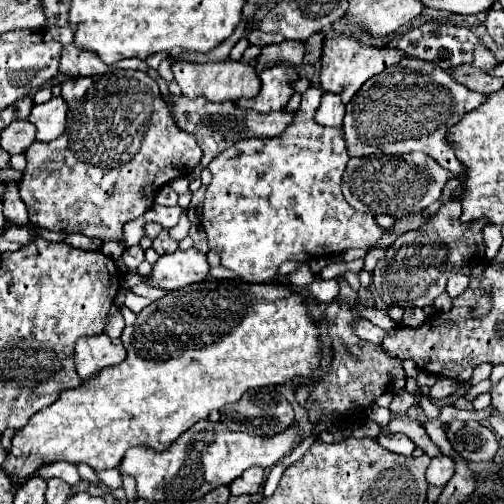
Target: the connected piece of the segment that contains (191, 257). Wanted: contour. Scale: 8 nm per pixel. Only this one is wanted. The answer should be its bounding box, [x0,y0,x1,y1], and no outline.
[123,248,209,292]

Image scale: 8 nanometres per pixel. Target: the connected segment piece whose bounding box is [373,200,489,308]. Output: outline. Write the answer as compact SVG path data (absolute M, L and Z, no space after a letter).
M451 200L447 204L443 204L433 218L429 218L419 230L401 234L389 248L387 248L387 256L381 258L373 270L373 284L375 284L375 294L381 298L381 302L385 306L431 306L435 302L437 296L441 296L445 292L447 280L451 274L463 274L463 276L471 276L471 270L479 264L485 264L485 242L483 242L483 228L489 222L469 222L469 226L465 226L461 222L461 202Z

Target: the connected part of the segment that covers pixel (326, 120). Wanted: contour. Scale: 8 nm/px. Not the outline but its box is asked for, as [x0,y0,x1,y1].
[315,94,345,128]

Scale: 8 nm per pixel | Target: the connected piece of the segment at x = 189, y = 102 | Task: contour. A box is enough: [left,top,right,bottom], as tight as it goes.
[167,94,295,178]

